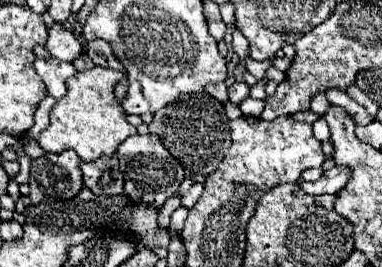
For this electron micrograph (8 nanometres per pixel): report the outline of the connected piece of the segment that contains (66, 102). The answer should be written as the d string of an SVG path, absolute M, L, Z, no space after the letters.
M93 66L91 70L83 70L83 72L77 72L73 78L67 80L67 96L63 96L57 106L53 108L51 112L51 124L49 128L45 128L41 132L41 136L37 138L39 146L45 150L45 152L63 152L63 150L69 150L73 148L81 160L85 162L93 162L97 158L101 158L103 154L111 156L115 154L115 148L125 140L129 138L131 134L137 134L137 128L131 126L127 122L127 114L121 106L121 102L117 100L115 96L115 86L119 82L125 80L125 72L121 70L111 70L111 68L101 68L101 66Z

